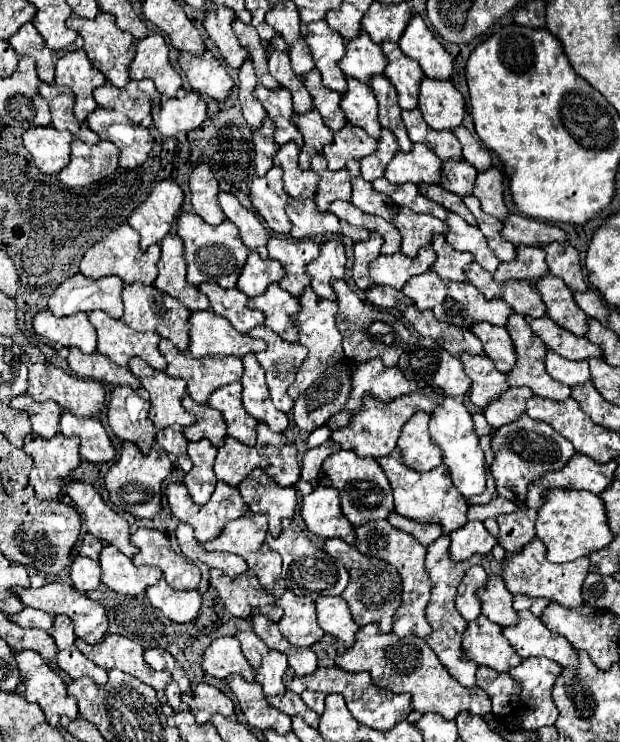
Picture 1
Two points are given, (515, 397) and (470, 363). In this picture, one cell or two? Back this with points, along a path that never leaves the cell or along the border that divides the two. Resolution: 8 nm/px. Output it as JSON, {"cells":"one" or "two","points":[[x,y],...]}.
{"cells":"two","points":[[483,411],[494,400],[501,398],[501,395],[503,393],[506,393],[506,390],[509,390],[511,387]]}

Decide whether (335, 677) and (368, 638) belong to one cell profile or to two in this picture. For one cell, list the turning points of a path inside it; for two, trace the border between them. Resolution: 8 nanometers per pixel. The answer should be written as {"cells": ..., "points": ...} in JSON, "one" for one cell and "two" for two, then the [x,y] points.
{"cells":"two","points":[[336,665],[338,668],[346,670],[346,672],[369,672],[376,686],[389,688],[395,693],[411,694],[413,709]]}

